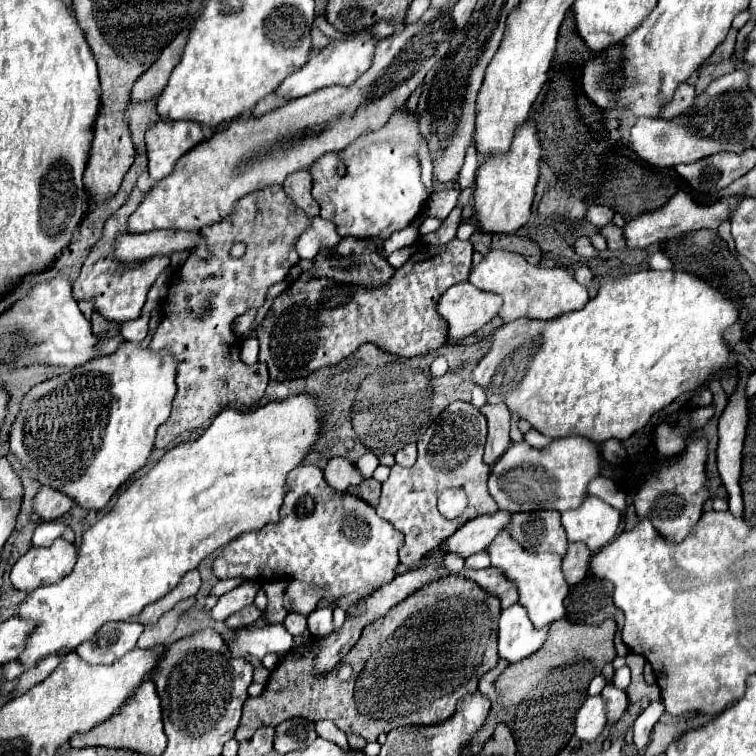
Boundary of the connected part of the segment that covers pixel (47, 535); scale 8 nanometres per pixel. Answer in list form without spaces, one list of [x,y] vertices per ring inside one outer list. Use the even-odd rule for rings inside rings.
[[[68,515],[56,519],[56,521],[46,521],[46,523],[42,521],[42,523],[38,523],[38,527],[36,527],[34,535],[32,535],[32,545],[34,547],[48,547],[48,545],[52,545],[58,537],[62,537],[64,529],[68,527],[66,519],[68,519]]]

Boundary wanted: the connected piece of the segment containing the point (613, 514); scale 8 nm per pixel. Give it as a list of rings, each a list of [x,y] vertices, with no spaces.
[[[586,497],[576,509],[562,513],[562,525],[568,533],[568,541],[582,541],[592,553],[608,545],[620,525],[620,513],[598,497]]]

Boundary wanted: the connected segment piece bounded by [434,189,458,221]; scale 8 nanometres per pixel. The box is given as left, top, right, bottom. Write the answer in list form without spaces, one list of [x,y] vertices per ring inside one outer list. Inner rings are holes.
[[[450,189],[450,191],[438,191],[434,195],[440,195],[440,221],[448,217],[448,213],[454,209],[456,201],[458,201],[458,191]]]

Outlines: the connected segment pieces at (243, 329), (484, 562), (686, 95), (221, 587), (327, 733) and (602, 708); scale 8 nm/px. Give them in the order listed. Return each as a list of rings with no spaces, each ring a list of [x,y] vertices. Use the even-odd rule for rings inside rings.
[[[250,309],[250,311],[246,311],[244,315],[236,317],[236,319],[234,319],[234,325],[232,325],[234,335],[240,337],[240,339],[250,337],[250,325],[254,323],[254,317],[256,317],[256,309]]]
[[[486,551],[482,553],[474,553],[472,557],[466,559],[466,567],[472,567],[472,569],[484,569],[484,567],[490,567],[490,557]]]
[[[682,83],[682,85],[676,89],[674,101],[672,101],[672,103],[668,103],[668,105],[662,109],[662,113],[660,113],[660,115],[662,115],[664,119],[670,119],[670,117],[676,117],[676,115],[684,113],[684,111],[692,105],[694,97],[696,97],[694,87],[692,87],[692,85],[688,85],[688,83]]]
[[[236,577],[236,579],[222,579],[222,581],[218,581],[218,585],[212,589],[212,595],[220,597],[220,595],[228,593],[230,589],[238,587],[238,585],[240,585],[240,583],[244,583],[244,581],[246,581],[246,579],[242,579],[242,577]]]
[[[320,720],[315,722],[316,732],[319,737],[332,741],[342,749],[342,751],[348,751],[350,745],[348,745],[348,739],[346,735],[336,727],[336,725],[330,720]]]
[[[602,695],[588,697],[576,715],[576,737],[580,741],[594,741],[606,727],[606,699]]]

